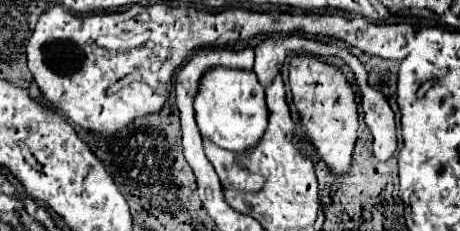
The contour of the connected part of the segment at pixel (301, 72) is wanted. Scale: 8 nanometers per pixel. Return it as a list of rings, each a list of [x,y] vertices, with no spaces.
[[[304,54],[292,58],[290,62],[290,90],[306,134],[304,142],[318,152],[318,158],[336,176],[346,176],[350,170],[356,132],[358,132],[356,98],[346,76],[336,66],[330,66],[316,56]]]

